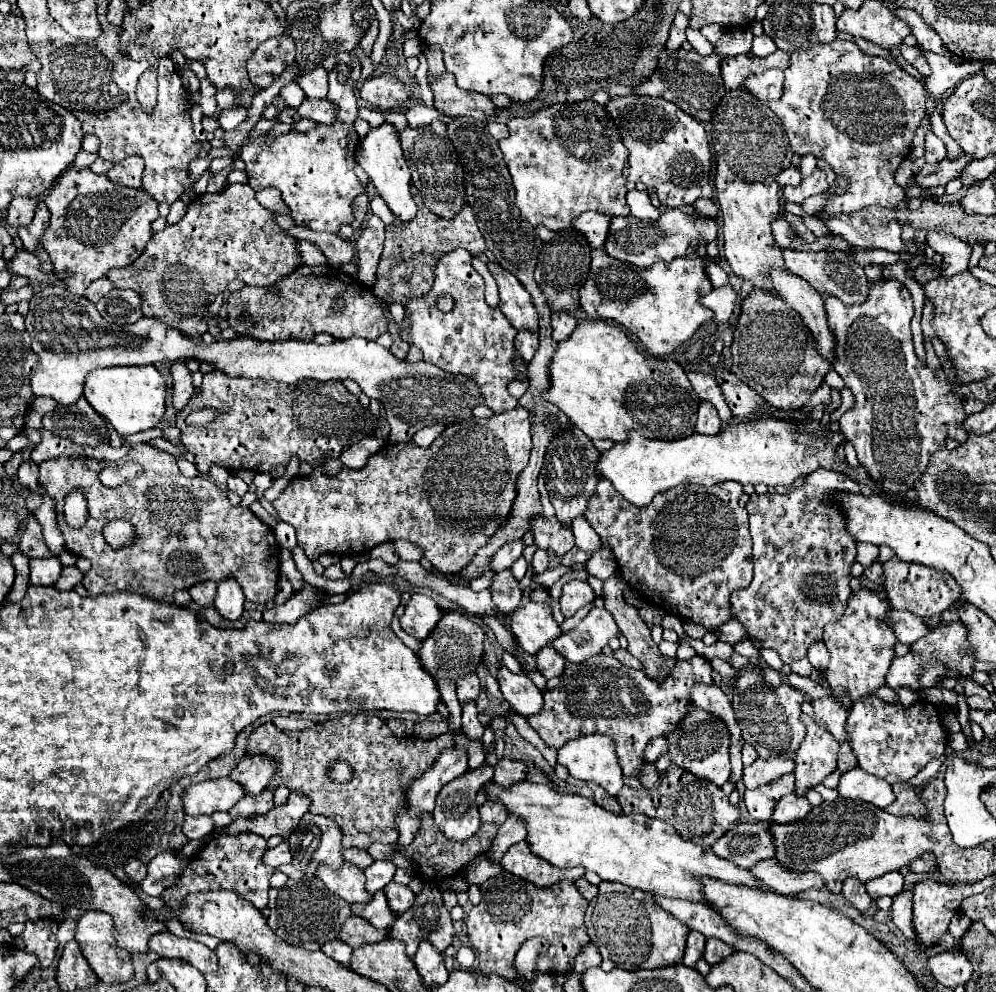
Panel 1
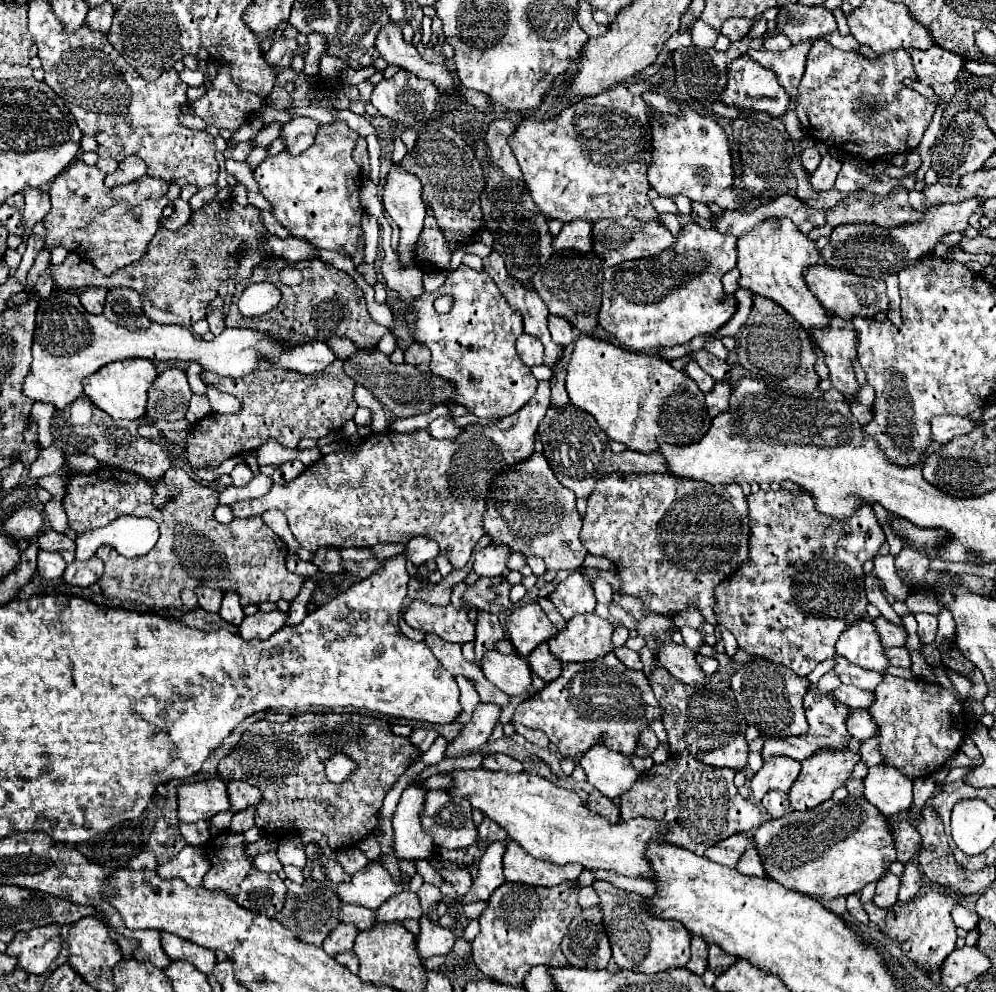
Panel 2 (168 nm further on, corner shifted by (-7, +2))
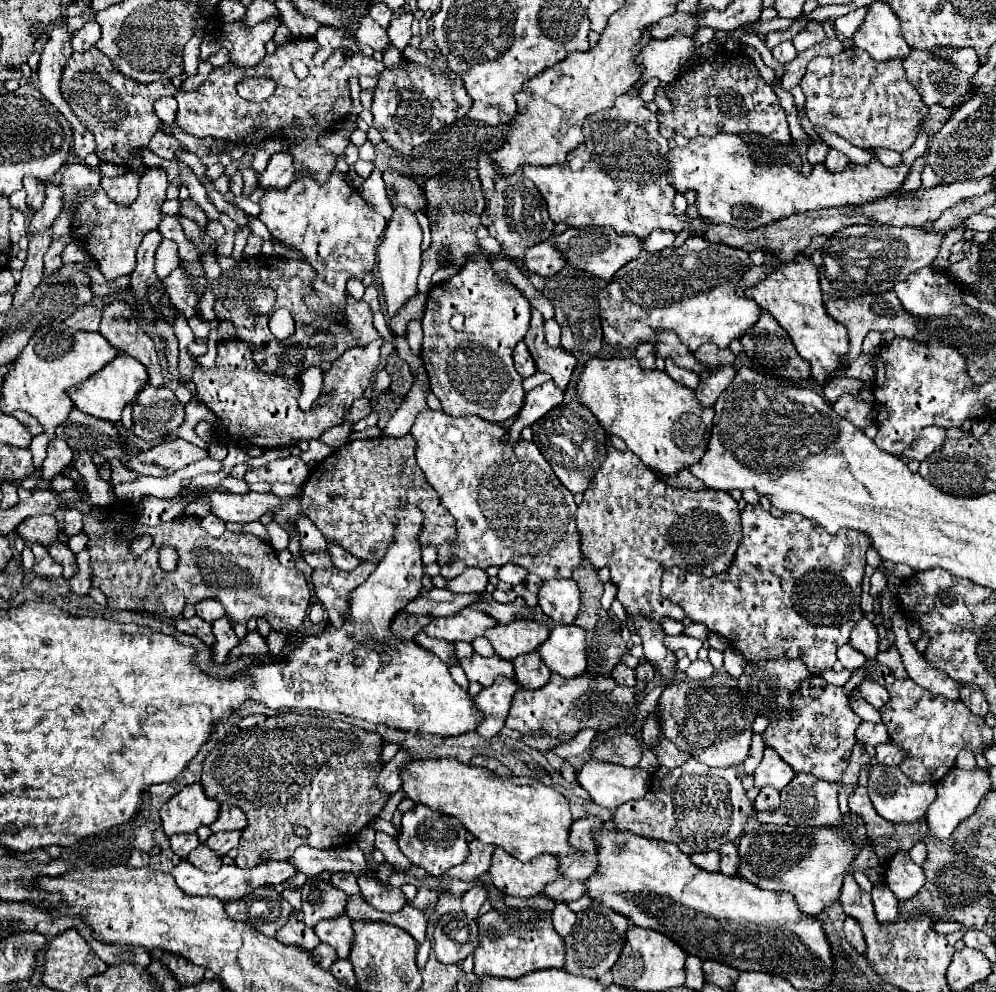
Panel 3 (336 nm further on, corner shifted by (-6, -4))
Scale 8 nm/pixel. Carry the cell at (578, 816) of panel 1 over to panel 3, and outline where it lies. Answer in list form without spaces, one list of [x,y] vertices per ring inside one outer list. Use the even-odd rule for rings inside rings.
[[[413,759],[401,769],[401,789],[407,799],[415,801],[417,805],[425,805],[433,811],[439,811],[443,815],[451,815],[463,823],[463,827],[475,835],[475,839],[483,843],[491,843],[495,847],[505,849],[509,855],[513,855],[519,861],[529,861],[531,857],[537,857],[541,853],[551,855],[573,855],[575,849],[567,843],[569,827],[573,823],[569,801],[555,791],[553,787],[543,785],[537,779],[531,777],[497,777],[495,773],[483,769],[483,767],[471,767],[465,763],[459,763],[457,759]]]

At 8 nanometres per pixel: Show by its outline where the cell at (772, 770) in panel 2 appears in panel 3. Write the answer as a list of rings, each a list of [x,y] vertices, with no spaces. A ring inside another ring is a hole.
[[[765,747],[763,759],[761,759],[759,767],[755,769],[753,777],[755,777],[755,785],[757,787],[771,785],[771,787],[781,791],[795,777],[795,773],[793,773],[793,769],[787,763],[783,763],[783,759],[779,759],[775,749]]]

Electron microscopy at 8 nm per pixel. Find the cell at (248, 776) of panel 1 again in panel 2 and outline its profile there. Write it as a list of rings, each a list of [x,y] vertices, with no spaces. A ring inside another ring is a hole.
[[[232,781],[228,783],[228,795],[230,795],[230,811],[240,811],[252,805],[260,803],[260,789],[256,789],[254,785],[248,785],[244,781]]]

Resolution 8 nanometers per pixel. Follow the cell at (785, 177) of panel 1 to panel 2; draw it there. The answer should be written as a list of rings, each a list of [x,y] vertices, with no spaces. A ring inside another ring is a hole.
[[[810,147],[810,149],[802,151],[802,155],[800,155],[800,163],[802,163],[802,167],[804,167],[804,171],[806,171],[806,173],[816,171],[816,167],[818,167],[820,159],[822,159],[822,157],[820,157],[820,153],[818,153],[818,149],[816,149],[816,147]]]

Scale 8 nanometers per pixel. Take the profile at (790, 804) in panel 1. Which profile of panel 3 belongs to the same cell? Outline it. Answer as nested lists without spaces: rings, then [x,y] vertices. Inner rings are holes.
[[[761,787],[757,799],[755,799],[755,809],[757,811],[773,811],[779,807],[779,791],[775,787]]]

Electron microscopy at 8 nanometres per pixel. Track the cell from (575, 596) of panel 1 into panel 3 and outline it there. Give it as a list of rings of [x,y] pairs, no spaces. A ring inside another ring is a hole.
[[[549,579],[539,585],[539,607],[557,623],[573,623],[579,611],[579,589],[573,579]]]

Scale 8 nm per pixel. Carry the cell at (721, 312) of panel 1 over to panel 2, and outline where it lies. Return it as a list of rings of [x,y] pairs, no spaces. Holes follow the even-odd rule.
[[[735,267],[732,271],[728,271],[724,277],[722,277],[722,283],[724,283],[724,293],[726,295],[734,295],[736,289],[740,287],[738,285],[738,279],[740,279],[740,271]]]

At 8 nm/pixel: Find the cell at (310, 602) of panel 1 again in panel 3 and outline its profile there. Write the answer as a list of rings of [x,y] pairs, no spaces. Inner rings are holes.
[[[253,631],[253,633],[247,633],[241,643],[229,653],[229,657],[233,657],[231,661],[239,659],[239,657],[247,657],[247,655],[267,655],[267,645],[265,645],[265,639]]]

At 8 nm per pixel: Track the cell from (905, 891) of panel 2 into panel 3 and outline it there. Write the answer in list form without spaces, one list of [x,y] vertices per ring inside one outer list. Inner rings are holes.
[[[897,851],[885,871],[885,883],[897,899],[911,899],[925,883],[923,869],[909,859],[907,851]]]

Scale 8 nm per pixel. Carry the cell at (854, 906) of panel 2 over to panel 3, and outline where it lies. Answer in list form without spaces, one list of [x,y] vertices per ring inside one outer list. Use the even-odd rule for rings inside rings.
[[[847,917],[843,931],[845,931],[847,941],[853,945],[853,949],[855,949],[857,953],[865,953],[865,937],[863,937],[863,931],[861,931],[859,923],[855,923],[855,919]]]

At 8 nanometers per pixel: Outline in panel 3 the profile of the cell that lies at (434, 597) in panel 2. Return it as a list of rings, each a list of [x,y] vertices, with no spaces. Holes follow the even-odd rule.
[[[399,613],[399,615],[393,619],[393,623],[391,623],[391,631],[393,631],[393,635],[399,637],[399,639],[409,639],[409,641],[413,641],[415,635],[421,633],[423,627],[425,627],[429,621],[431,621],[429,615],[417,617],[417,615],[401,615],[401,613]]]

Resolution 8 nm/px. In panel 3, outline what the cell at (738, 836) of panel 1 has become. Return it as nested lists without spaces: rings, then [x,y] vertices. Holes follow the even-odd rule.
[[[705,851],[705,853],[693,853],[689,855],[691,863],[705,871],[719,871],[719,853],[717,851]]]

